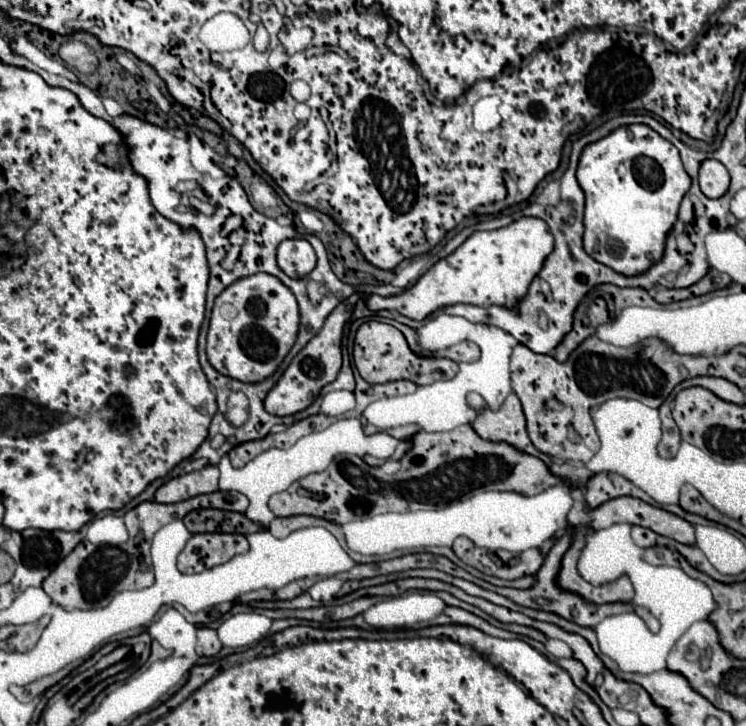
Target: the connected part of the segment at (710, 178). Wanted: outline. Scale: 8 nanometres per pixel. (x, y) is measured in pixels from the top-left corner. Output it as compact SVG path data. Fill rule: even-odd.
M706 159L700 165L700 189L706 197L722 197L728 191L730 175L726 167L716 159Z

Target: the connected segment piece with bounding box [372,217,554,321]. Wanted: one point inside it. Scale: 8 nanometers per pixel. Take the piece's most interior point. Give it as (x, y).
(491, 267)

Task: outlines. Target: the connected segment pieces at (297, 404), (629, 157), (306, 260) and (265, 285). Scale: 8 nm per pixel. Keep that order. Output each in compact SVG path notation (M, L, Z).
M342 301L324 321L324 327L316 337L308 341L308 345L292 359L288 369L282 373L278 383L270 389L270 393L264 399L264 409L272 415L284 417L284 415L294 415L302 409L306 409L320 393L320 389L326 383L332 383L340 371L342 365L342 353L340 353L340 343L342 343L342 329L344 323L350 319L350 307L346 301Z
M648 125L618 127L606 137L584 147L576 171L585 195L584 251L596 261L624 275L636 275L648 269L664 253L664 241L678 217L678 207L690 189L690 177L682 167L678 149L660 137Z
M302 237L284 239L278 245L278 265L288 277L306 277L316 267L316 253Z
M254 273L228 285L214 301L206 339L207 358L212 367L232 379L256 383L270 377L292 349L300 314L294 293L270 273Z

